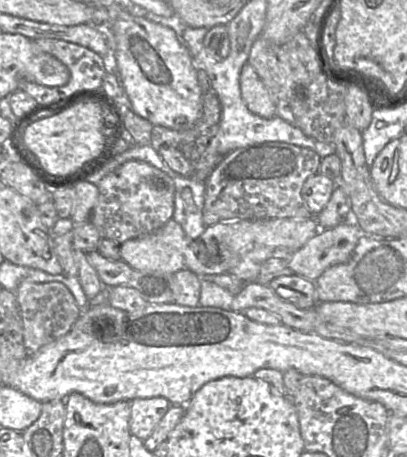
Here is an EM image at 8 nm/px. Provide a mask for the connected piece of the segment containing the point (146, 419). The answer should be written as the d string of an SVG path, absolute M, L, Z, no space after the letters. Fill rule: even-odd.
M163 397L138 398L131 401L129 428L133 436L146 440L172 406Z

